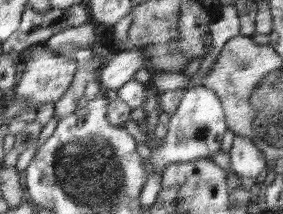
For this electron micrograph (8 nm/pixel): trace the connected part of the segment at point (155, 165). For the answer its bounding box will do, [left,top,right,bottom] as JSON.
[143,85,227,173]

